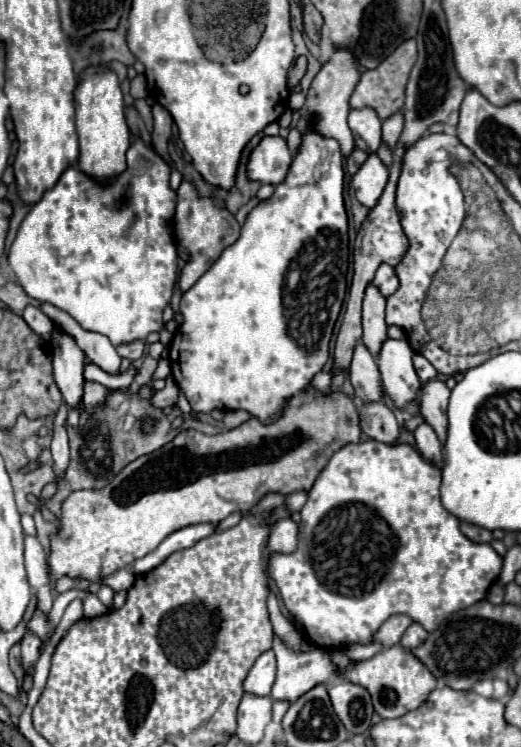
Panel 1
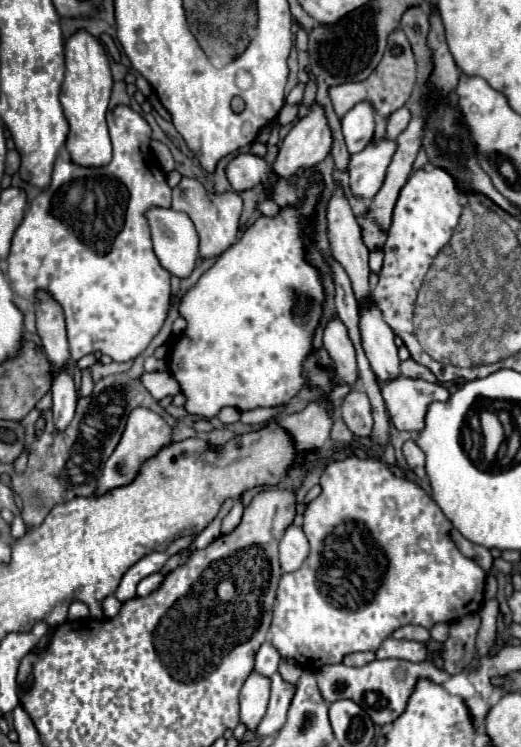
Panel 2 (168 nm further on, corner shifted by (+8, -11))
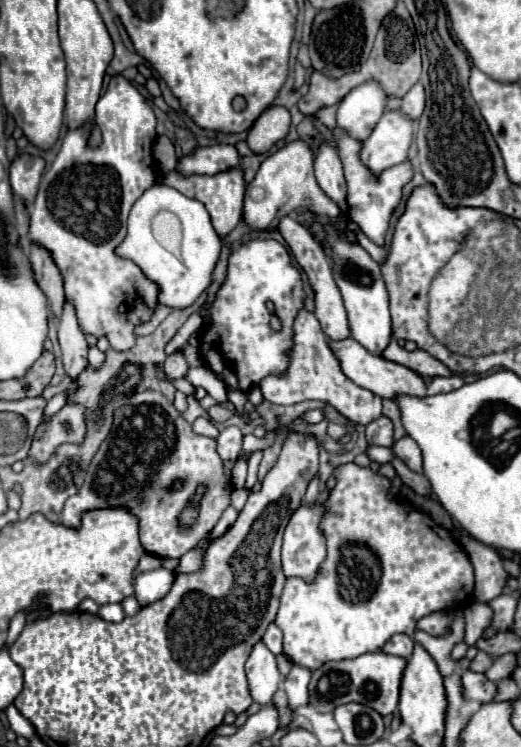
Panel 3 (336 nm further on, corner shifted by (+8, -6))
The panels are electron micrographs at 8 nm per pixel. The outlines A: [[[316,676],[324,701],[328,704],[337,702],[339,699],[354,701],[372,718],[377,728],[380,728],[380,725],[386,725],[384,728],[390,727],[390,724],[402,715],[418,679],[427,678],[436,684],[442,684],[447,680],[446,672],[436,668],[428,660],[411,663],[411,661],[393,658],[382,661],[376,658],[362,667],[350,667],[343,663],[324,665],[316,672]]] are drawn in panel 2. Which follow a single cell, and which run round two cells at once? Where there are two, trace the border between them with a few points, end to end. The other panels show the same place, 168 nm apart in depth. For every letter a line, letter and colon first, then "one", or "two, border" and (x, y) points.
A: one

